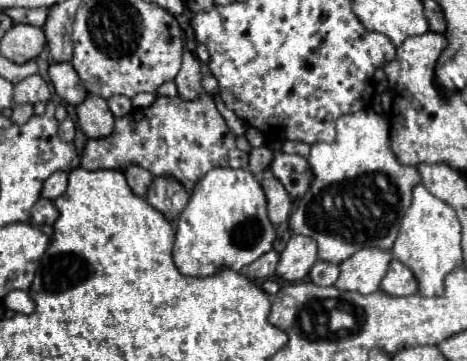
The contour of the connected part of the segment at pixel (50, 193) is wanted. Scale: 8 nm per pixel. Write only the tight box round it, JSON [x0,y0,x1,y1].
[41,171,67,199]

